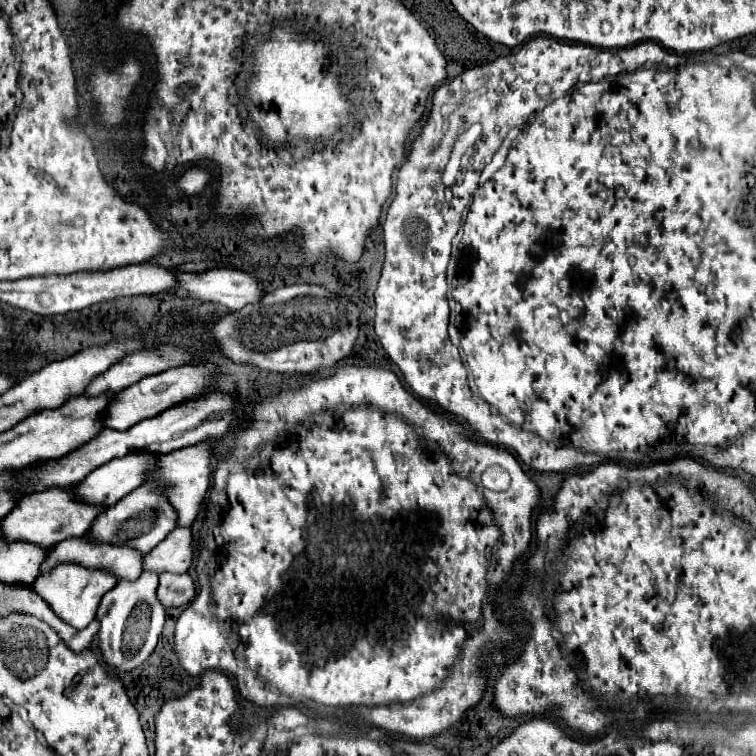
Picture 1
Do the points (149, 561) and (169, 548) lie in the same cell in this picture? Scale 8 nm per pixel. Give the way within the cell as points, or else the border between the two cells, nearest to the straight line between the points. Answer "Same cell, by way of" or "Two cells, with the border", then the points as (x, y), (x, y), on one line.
Same cell, by way of (161, 562)

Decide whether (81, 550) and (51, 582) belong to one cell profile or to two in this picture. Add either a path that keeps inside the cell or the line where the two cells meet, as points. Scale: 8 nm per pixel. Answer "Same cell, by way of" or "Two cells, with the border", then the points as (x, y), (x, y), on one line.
Two cells, with the border (39, 574), (49, 573), (49, 570), (55, 569), (58, 565), (69, 563), (111, 573), (117, 577), (117, 582)

